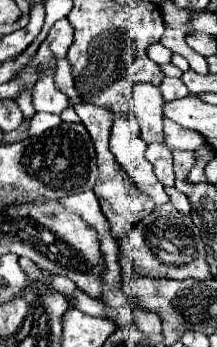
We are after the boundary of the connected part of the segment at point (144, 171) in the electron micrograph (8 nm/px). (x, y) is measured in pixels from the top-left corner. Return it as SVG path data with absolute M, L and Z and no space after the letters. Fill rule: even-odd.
M131 109L127 113L115 113L115 121L111 127L111 153L123 165L133 185L147 193L157 205L169 201L165 187L155 177L153 165L145 159L145 141L139 137L139 125L135 121L135 113Z

